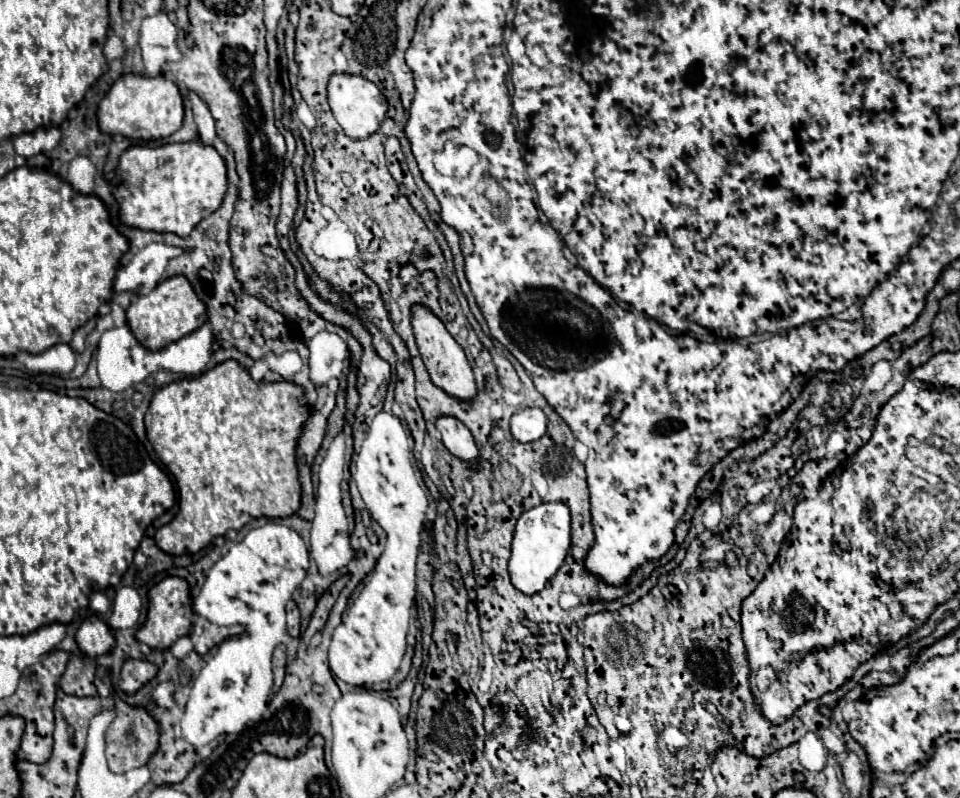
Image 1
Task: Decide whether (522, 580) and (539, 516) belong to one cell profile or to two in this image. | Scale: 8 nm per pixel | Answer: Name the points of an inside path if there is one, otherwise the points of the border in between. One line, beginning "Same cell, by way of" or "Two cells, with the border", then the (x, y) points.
Same cell, by way of (527, 548)

